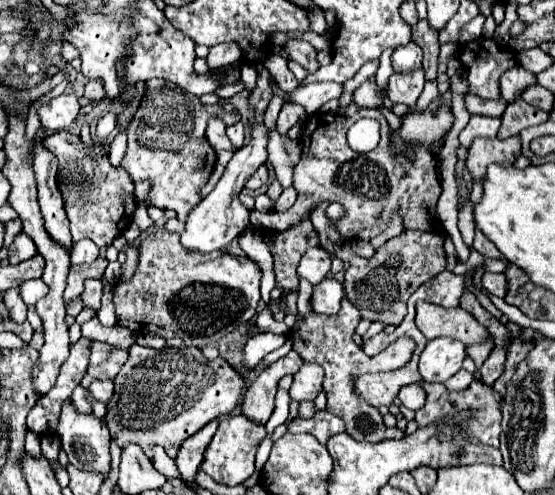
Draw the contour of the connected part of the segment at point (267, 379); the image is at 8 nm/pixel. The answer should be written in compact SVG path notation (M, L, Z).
M293 350L287 356L273 362L271 366L267 366L267 370L263 370L261 376L249 386L243 398L241 412L255 422L267 422L275 406L273 398L277 392L277 382L287 374L295 374L301 366L303 366L303 360Z

